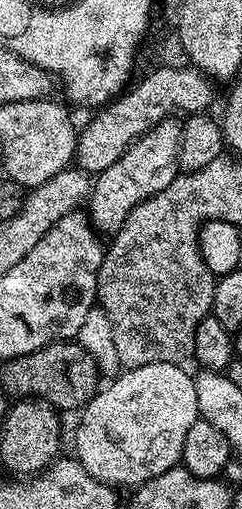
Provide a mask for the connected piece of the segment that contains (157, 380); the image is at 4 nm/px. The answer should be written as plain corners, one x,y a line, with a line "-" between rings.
153,363
123,370
113,376
107,382
110,384
107,387
105,384
81,408
82,420
79,421
78,432
74,435
73,454
94,479
109,485
141,485
155,479
160,473
179,466
184,437
188,437
188,429
192,429
194,422
200,418
194,375
184,368
185,366
176,363

